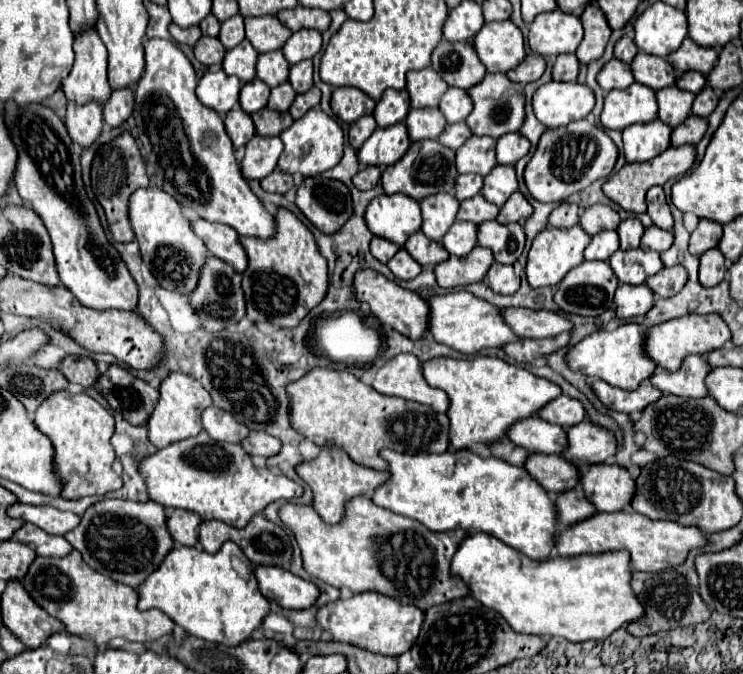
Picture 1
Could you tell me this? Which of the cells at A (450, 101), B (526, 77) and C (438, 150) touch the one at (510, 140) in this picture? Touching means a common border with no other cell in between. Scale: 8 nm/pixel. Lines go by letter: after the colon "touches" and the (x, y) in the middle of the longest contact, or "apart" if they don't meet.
A: apart
B: apart
C: apart

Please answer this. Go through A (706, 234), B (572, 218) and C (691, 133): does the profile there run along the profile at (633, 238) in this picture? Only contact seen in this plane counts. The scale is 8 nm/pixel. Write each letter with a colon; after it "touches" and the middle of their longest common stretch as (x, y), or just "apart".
A: apart
B: apart
C: apart

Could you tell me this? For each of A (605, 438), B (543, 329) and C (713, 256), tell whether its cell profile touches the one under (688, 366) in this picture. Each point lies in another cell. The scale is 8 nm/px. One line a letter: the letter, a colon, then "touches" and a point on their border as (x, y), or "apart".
A: apart
B: apart
C: apart

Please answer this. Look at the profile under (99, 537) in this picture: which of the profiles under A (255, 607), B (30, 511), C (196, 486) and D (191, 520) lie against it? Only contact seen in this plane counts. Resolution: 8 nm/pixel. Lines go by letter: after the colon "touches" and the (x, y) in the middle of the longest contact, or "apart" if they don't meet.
A: touches (155, 568)
B: touches (75, 526)
C: touches (158, 503)
D: touches (167, 528)

